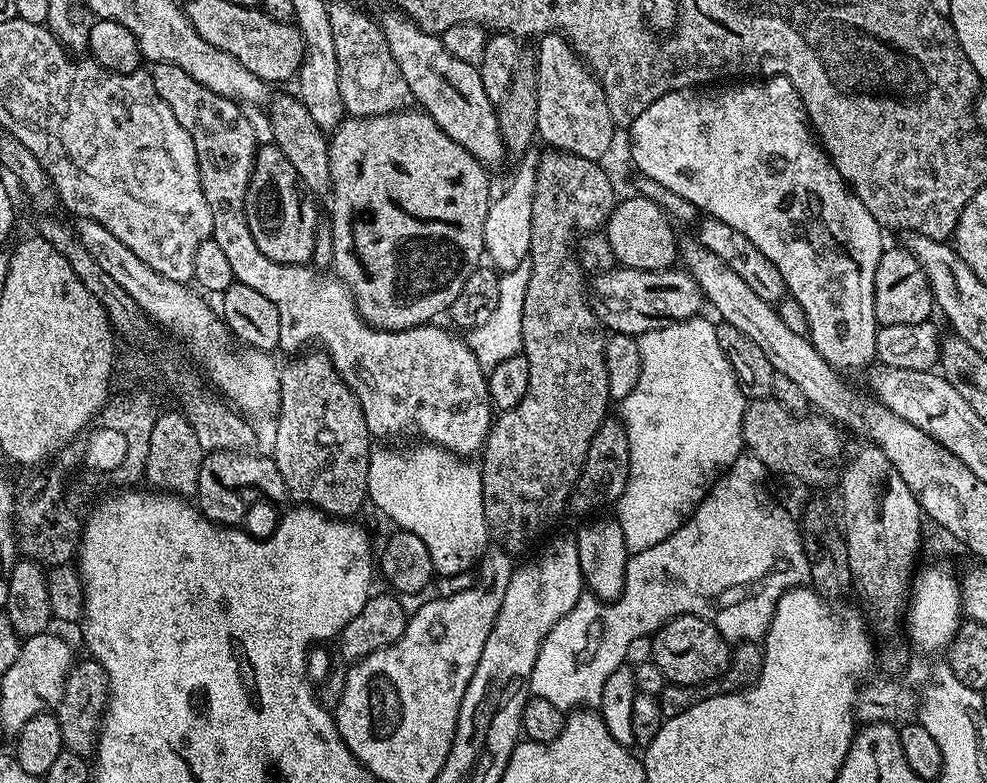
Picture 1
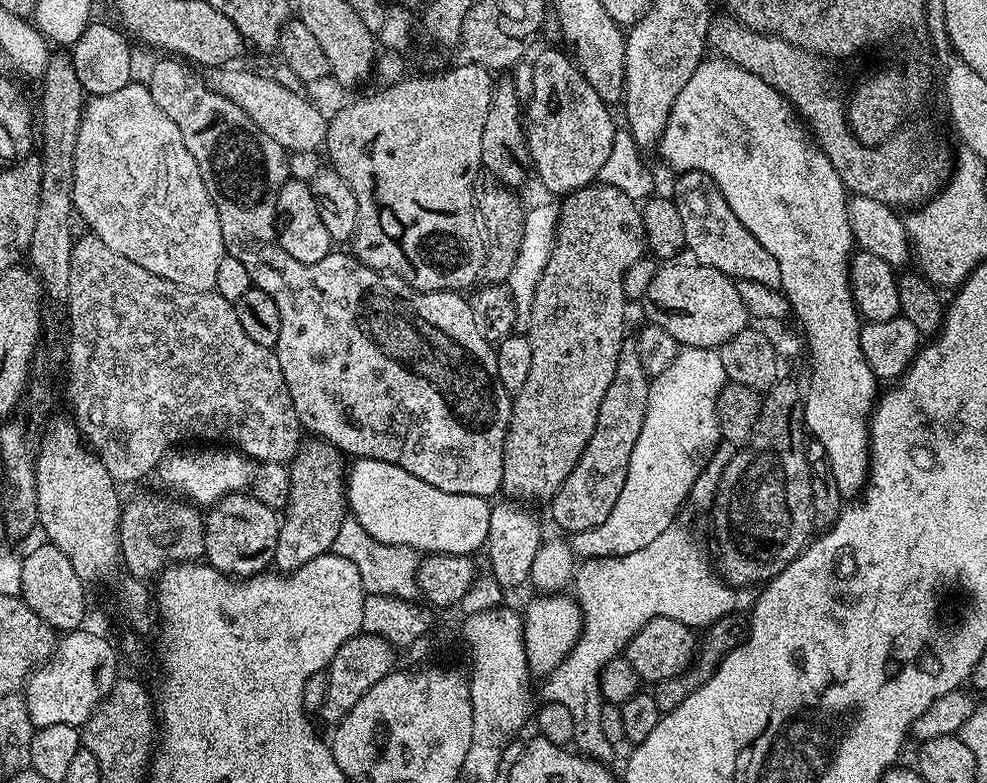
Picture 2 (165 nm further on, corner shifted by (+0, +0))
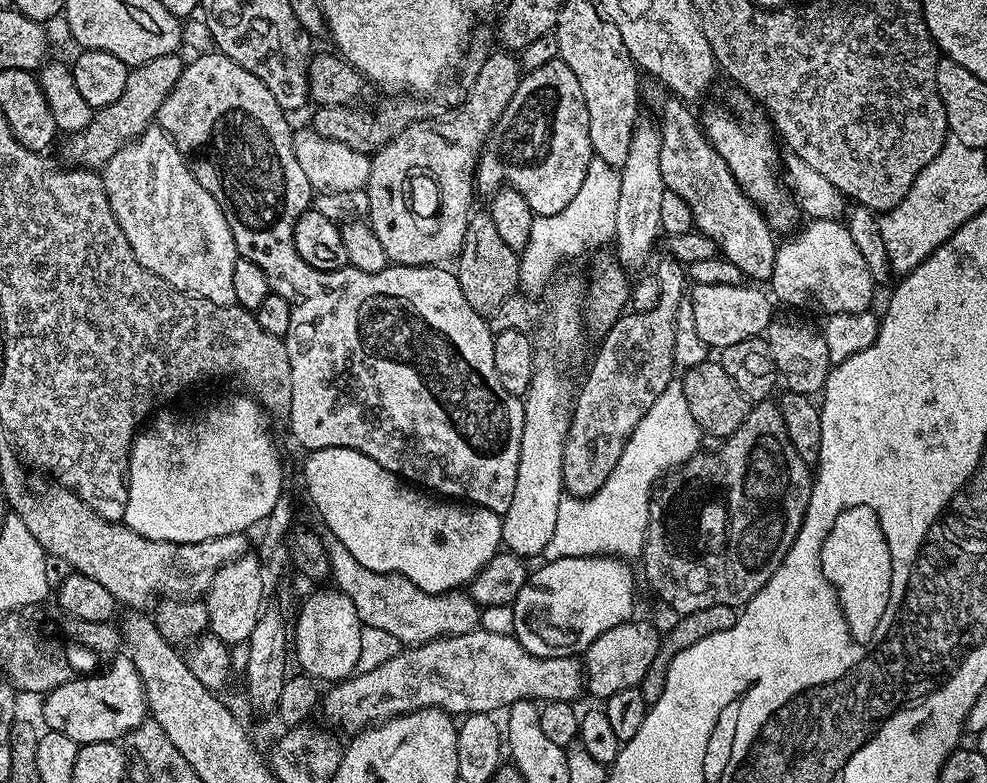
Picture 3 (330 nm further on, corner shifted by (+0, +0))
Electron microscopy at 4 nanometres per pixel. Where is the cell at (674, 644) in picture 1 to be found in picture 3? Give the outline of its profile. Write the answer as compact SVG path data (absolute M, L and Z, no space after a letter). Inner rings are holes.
M634 623L616 625L598 634L598 638L594 638L592 644L583 650L582 663L589 693L607 698L618 694L618 690L634 688L642 682L646 670L650 668L650 662L658 654L662 636L648 624Z

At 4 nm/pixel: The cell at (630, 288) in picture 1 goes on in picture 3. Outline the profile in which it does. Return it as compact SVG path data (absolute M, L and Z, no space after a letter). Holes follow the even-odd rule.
M743 283L734 286L697 284L691 289L690 307L694 330L698 330L698 338L702 338L702 342L707 344L709 349L719 350L734 346L734 342L742 342L755 336L763 337L767 333L768 326L774 319L773 301L767 291L759 292L756 288L759 287Z

